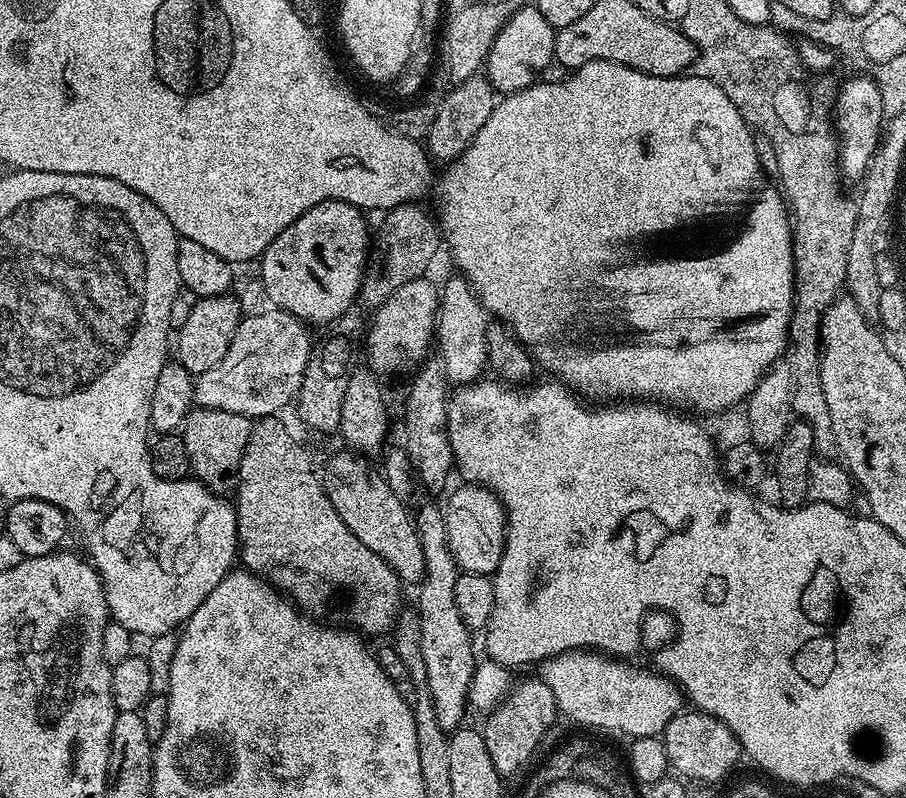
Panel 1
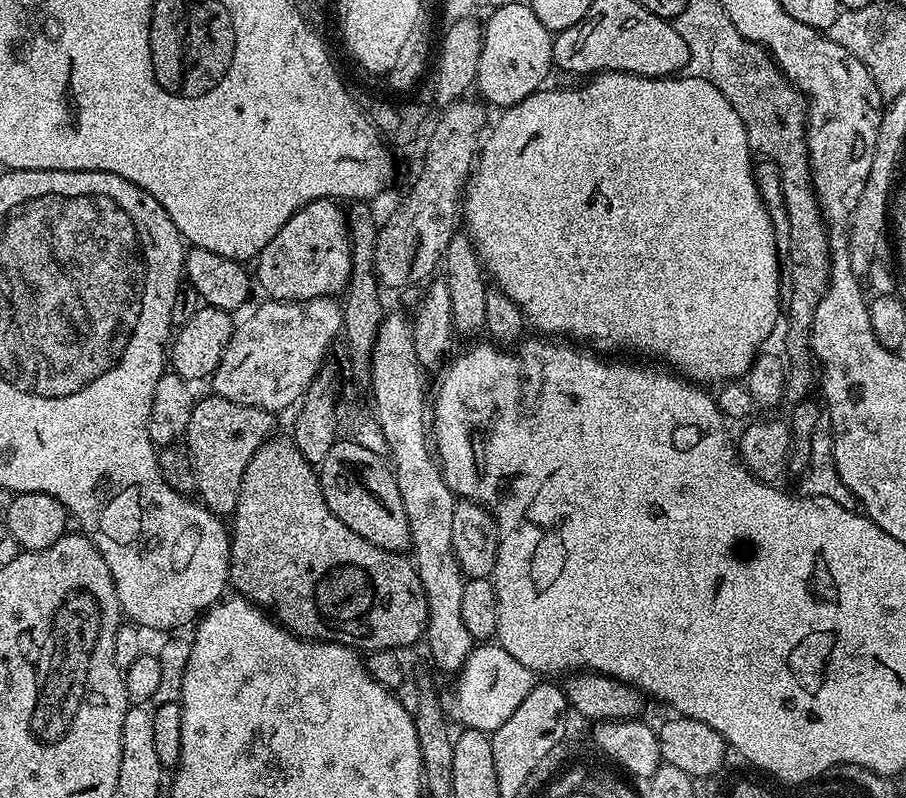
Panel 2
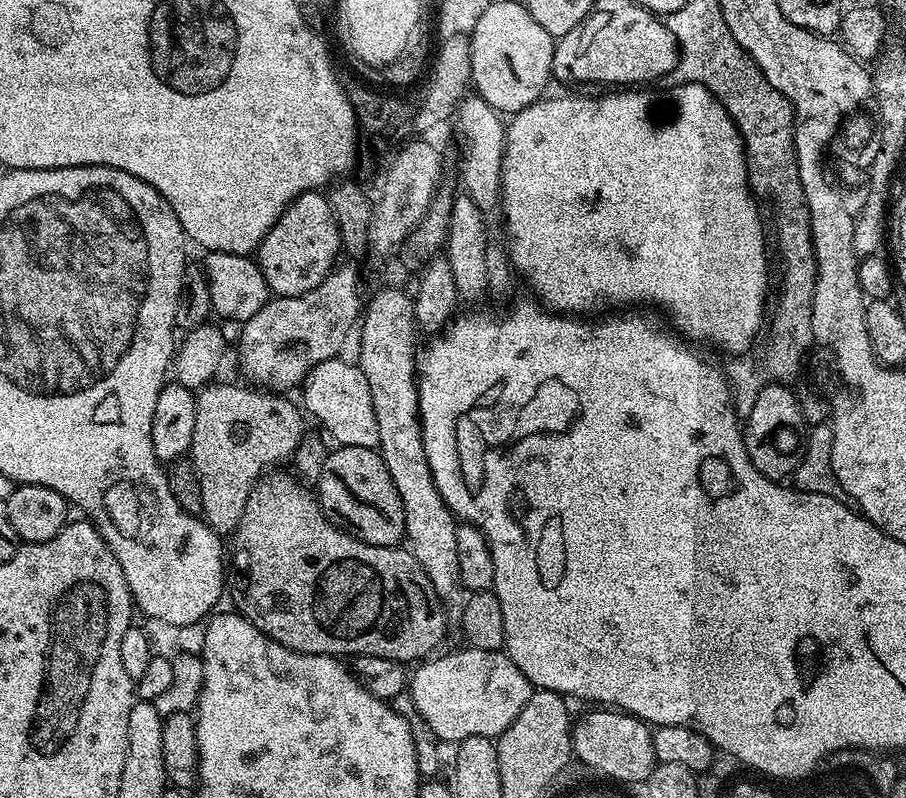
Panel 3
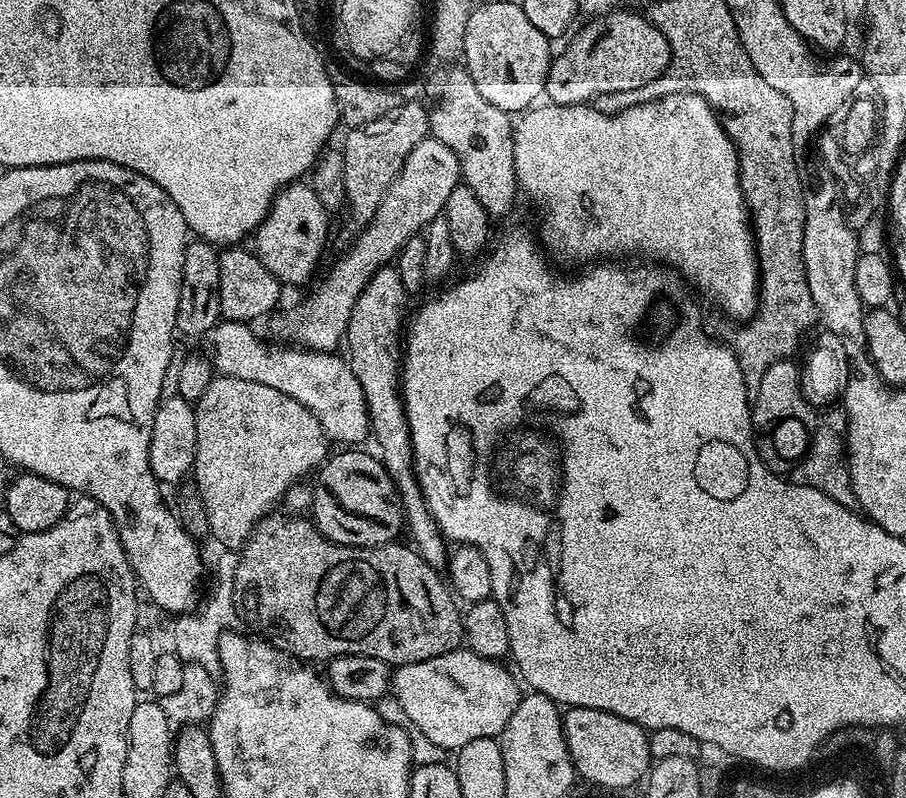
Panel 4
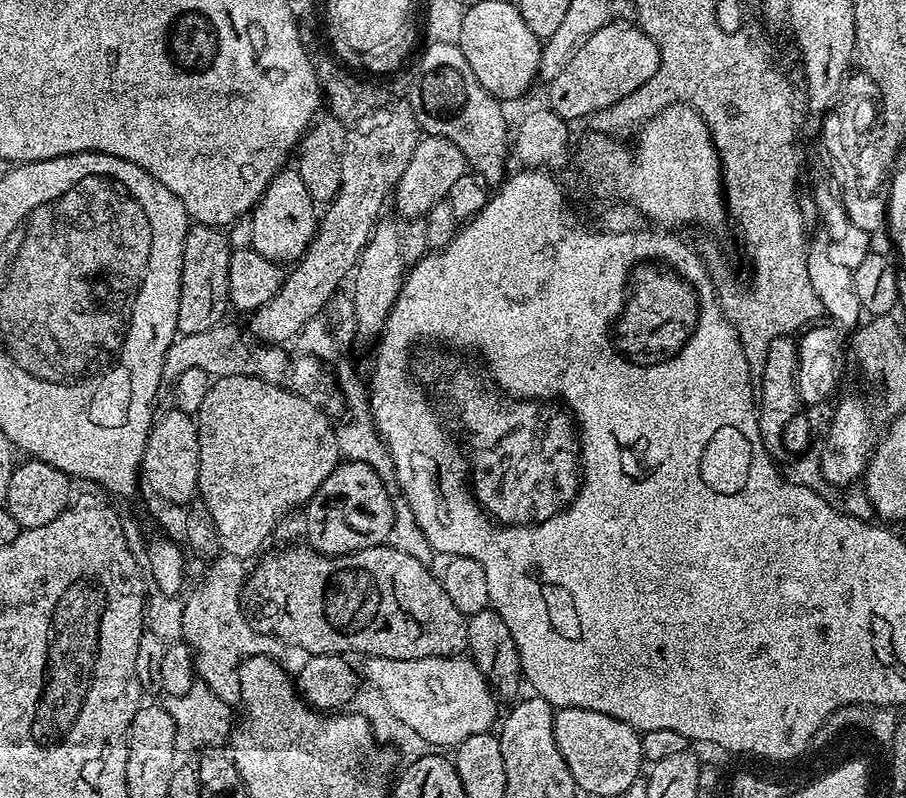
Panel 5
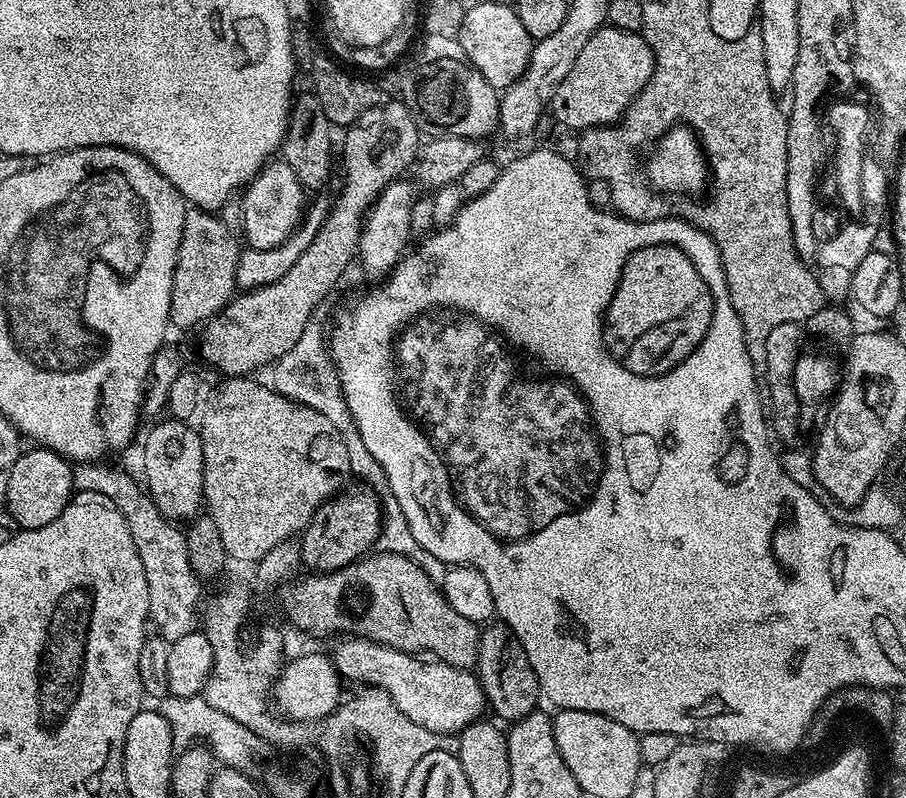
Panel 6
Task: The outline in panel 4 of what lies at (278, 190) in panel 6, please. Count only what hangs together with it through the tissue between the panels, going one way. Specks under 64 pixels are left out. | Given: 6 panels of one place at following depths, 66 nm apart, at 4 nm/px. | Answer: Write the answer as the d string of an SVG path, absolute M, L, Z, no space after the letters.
M311 183L287 184L274 198L272 209L266 214L254 233L254 251L262 266L278 278L281 285L304 284L316 272L324 243L328 240L328 218L330 212L319 201Z

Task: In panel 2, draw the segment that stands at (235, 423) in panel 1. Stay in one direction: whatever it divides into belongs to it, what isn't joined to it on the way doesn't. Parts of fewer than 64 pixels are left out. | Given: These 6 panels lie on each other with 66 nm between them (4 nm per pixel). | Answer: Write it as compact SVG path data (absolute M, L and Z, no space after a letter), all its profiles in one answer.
M208 394L205 400L197 399L193 403L186 445L193 459L195 491L209 511L221 518L231 517L235 513L242 474L246 474L250 458L254 458L254 454L273 435L272 420L274 416L271 412L254 406L242 406L215 394Z

